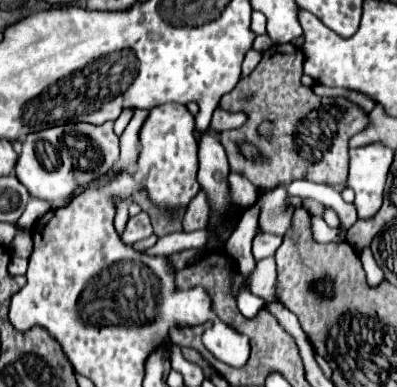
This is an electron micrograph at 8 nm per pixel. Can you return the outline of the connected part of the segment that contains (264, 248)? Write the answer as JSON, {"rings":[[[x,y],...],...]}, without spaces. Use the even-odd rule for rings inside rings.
{"rings":[[[256,233],[254,241],[252,241],[252,255],[256,261],[260,261],[264,257],[272,257],[280,245],[282,245],[280,237],[276,237],[272,233]]]}

